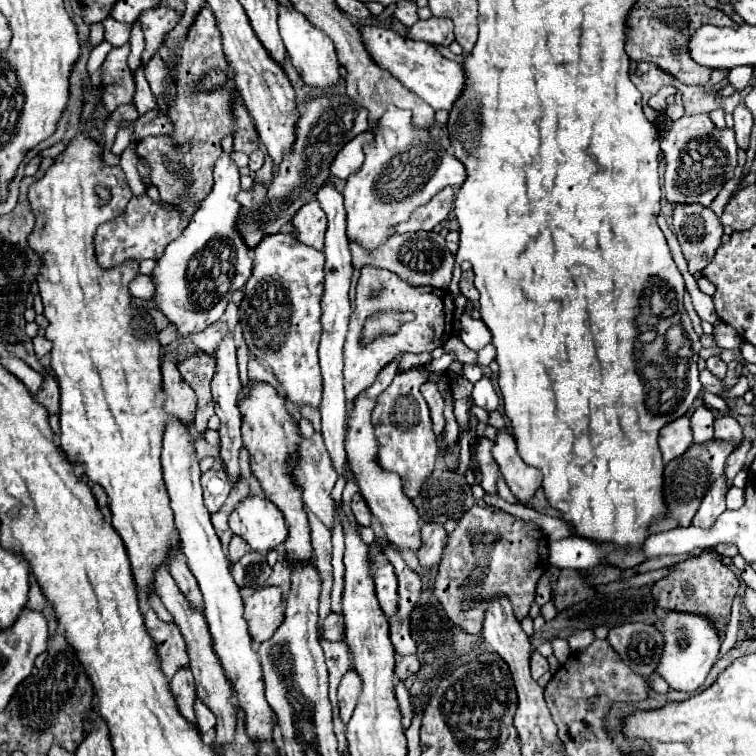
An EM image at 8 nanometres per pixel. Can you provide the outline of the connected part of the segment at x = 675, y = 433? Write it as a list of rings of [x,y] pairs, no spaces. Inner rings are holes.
[[[682,415],[680,419],[670,421],[660,429],[658,437],[664,463],[680,457],[692,445],[692,431],[690,431],[690,415]]]

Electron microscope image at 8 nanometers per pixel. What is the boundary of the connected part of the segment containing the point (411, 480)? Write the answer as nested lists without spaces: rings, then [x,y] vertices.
[[[446,351],[440,359],[434,359],[430,365],[426,365],[426,371],[410,369],[404,373],[398,373],[388,389],[378,395],[376,407],[372,411],[372,425],[378,441],[378,465],[384,471],[398,473],[402,477],[404,493],[414,499],[420,495],[422,485],[428,481],[428,477],[434,471],[434,463],[438,457],[436,447],[436,435],[432,433],[432,421],[428,413],[428,405],[422,399],[420,385],[426,381],[428,373],[446,371],[450,363],[456,359],[454,351]]]

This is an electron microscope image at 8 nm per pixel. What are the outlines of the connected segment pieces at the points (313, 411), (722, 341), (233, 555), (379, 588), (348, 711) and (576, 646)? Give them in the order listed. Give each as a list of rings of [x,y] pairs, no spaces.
[[[301,406],[300,413],[306,417],[313,425],[316,432],[321,432],[321,415],[320,410],[309,406]]]
[[[718,323],[714,327],[714,337],[716,337],[716,343],[724,349],[738,349],[742,343],[742,337],[730,325],[724,325],[724,323]]]
[[[234,535],[232,537],[232,541],[230,541],[230,547],[228,547],[228,555],[230,555],[230,561],[232,563],[236,563],[244,553],[248,553],[250,551],[250,545],[242,539],[242,537],[238,537],[238,535]]]
[[[390,563],[376,569],[376,595],[380,607],[384,609],[386,617],[392,617],[398,611],[398,579]]]
[[[352,667],[340,681],[338,687],[338,703],[340,703],[340,719],[346,723],[356,707],[356,701],[360,697],[362,691],[362,679],[358,675],[358,671]]]
[[[584,629],[584,631],[576,631],[568,643],[570,643],[570,649],[572,651],[580,651],[580,649],[586,649],[590,643],[594,641],[594,631],[592,629]]]

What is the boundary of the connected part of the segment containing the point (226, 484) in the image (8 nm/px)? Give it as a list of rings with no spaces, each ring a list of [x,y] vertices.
[[[210,469],[206,473],[202,473],[202,489],[204,489],[204,503],[208,507],[210,513],[218,511],[230,489],[232,489],[232,483],[228,479],[228,475],[224,473],[224,469]]]

